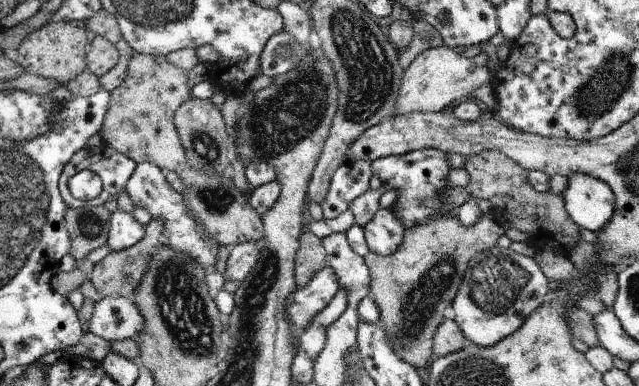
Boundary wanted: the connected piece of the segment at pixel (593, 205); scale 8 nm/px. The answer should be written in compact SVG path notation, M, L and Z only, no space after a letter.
M580 172L567 178L562 196L568 215L580 228L597 233L613 214L615 195L612 188L604 180Z

